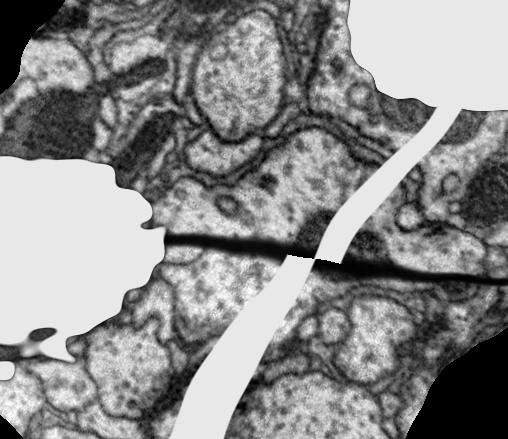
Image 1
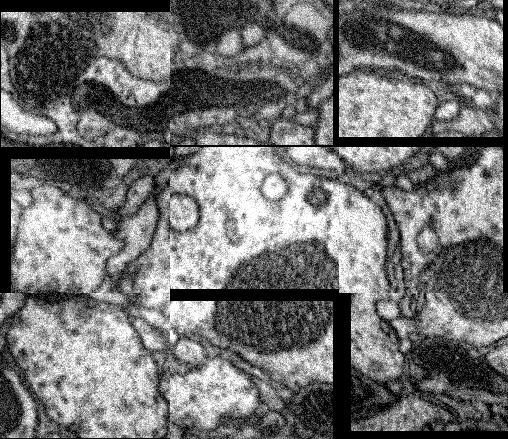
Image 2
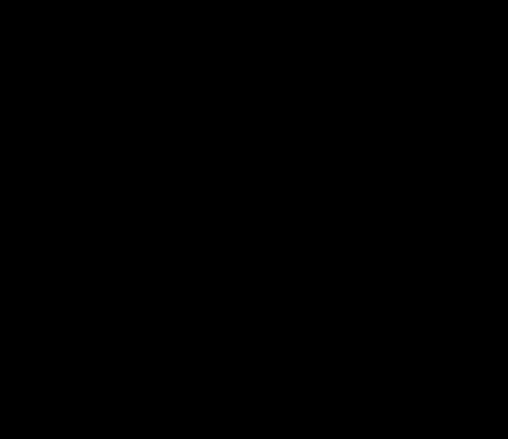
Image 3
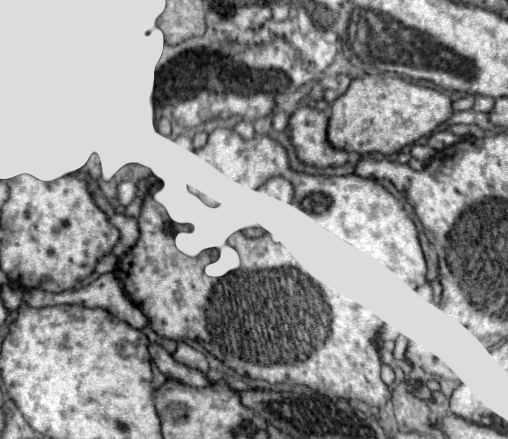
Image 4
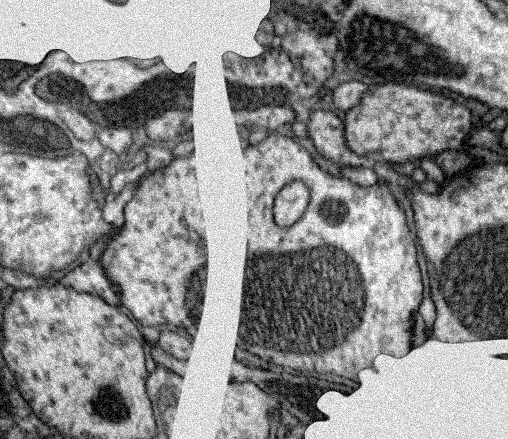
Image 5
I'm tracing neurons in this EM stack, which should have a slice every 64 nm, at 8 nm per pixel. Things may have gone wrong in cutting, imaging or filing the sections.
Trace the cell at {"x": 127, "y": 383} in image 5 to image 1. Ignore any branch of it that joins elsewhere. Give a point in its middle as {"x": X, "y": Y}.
{"x": 300, "y": 430}

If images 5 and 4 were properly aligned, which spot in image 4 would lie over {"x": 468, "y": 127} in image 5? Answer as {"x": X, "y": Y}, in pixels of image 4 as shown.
{"x": 451, "y": 110}

